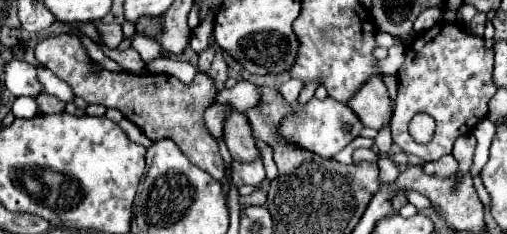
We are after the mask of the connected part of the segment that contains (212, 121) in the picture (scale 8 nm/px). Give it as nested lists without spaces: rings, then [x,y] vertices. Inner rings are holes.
[[[213,103],[205,111],[205,127],[207,127],[209,135],[213,135],[215,139],[221,139],[221,133],[223,133],[221,127],[223,127],[223,119],[225,119],[225,107],[227,105]]]

